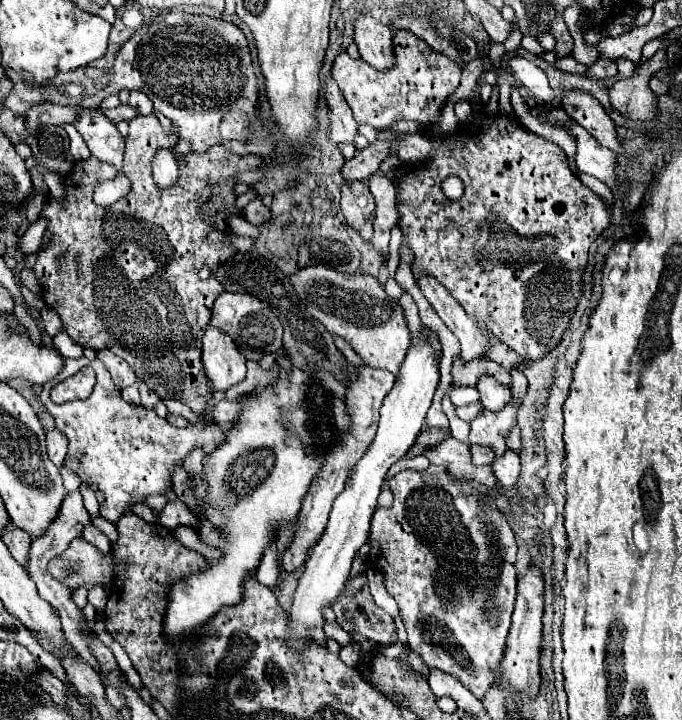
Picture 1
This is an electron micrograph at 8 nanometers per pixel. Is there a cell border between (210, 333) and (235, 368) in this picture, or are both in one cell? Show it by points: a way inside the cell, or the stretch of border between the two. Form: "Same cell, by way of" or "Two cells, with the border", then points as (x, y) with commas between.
Same cell, by way of (221, 350)

